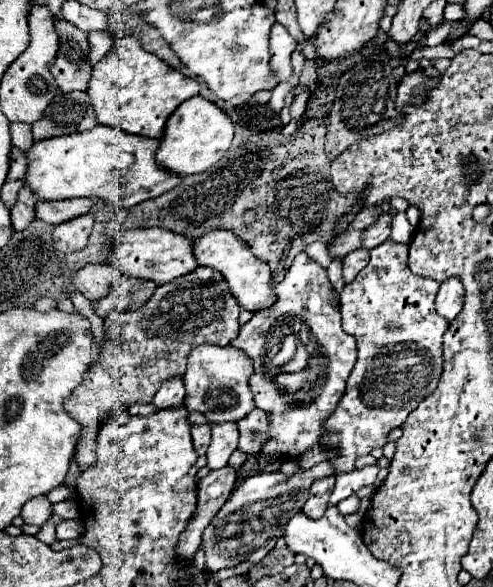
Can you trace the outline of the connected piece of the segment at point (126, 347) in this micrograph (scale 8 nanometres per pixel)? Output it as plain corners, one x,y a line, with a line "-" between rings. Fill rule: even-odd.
207,266
197,268
193,274
187,274
185,278
177,278
169,284
159,286
153,292
151,300
139,310
127,310
127,312
113,310
105,318
105,328
103,328
105,344
97,360
93,362
93,366
83,374
83,382
71,394
71,400
75,406
65,406
65,410
73,416
73,420
81,422
81,436
75,448
79,470
87,470
97,462
97,432
105,416
125,412
133,404
149,404
155,392
163,386
163,382
185,374
187,356
195,346
201,346
201,344
227,346
239,334
239,322
237,322
239,312
241,308
237,300
233,298
233,294
229,292
225,278

